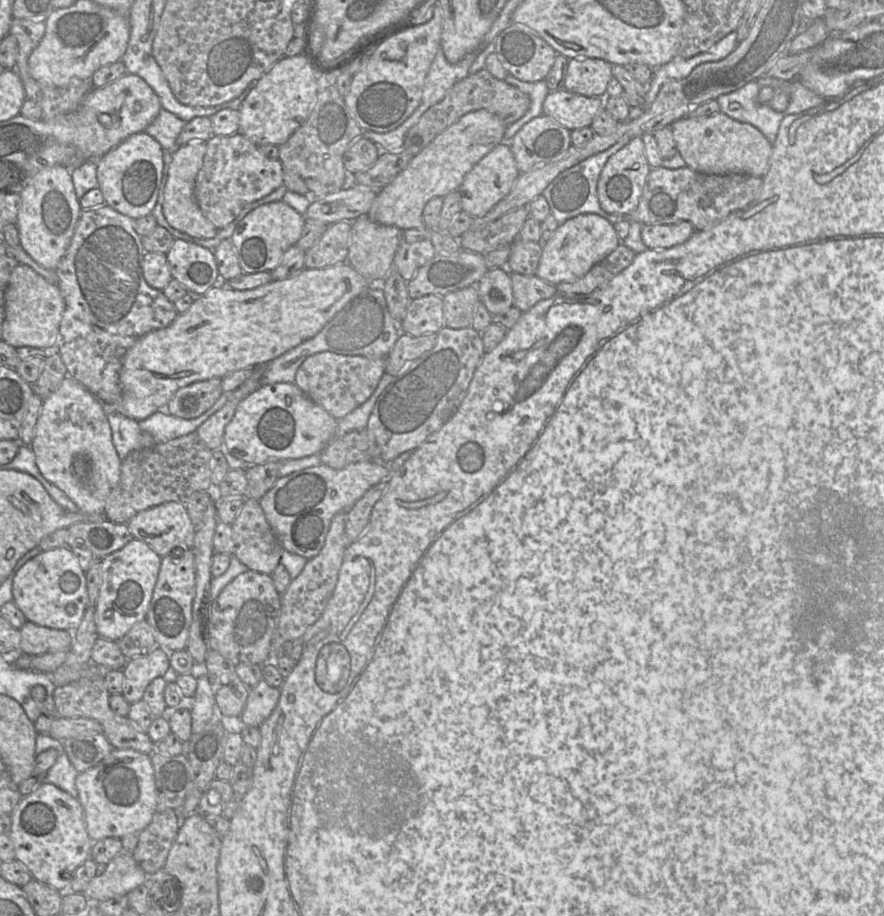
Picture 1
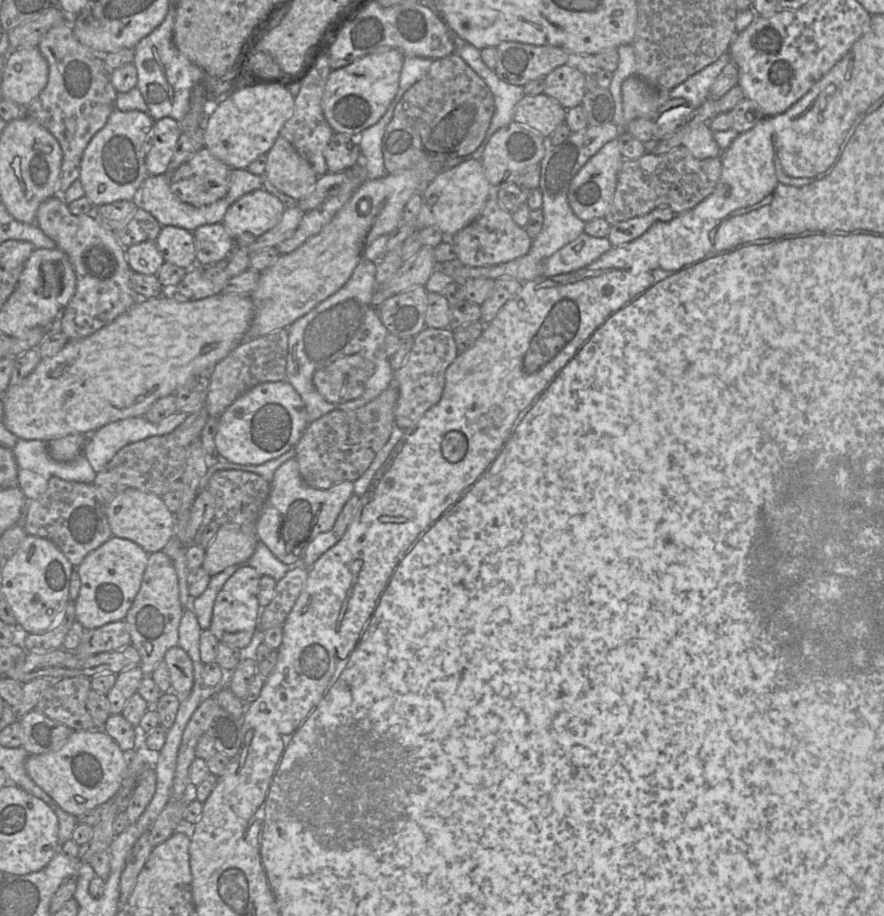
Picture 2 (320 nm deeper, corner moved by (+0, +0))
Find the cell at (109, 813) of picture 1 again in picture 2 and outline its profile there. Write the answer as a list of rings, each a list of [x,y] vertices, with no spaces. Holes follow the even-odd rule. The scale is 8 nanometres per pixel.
[[[103,730],[73,731],[61,749],[30,755],[25,770],[64,811],[78,817],[106,803],[119,791],[128,769],[129,753],[123,752]]]

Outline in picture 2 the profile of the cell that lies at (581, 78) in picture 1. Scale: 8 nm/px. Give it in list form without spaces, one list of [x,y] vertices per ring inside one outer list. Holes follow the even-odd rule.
[[[561,65],[546,75],[544,94],[556,99],[565,109],[581,105],[586,93],[585,76],[574,67]]]

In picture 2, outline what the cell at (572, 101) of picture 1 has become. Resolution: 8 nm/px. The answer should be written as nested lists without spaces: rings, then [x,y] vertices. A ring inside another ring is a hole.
[[[542,93],[524,95],[514,108],[513,121],[527,125],[549,137],[565,122],[567,109],[556,99]]]

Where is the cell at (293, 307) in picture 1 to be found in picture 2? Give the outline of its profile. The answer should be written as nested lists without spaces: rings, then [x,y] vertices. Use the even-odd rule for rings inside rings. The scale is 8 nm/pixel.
[[[164,289],[164,294],[150,299],[140,299],[126,312],[118,316],[112,323],[97,330],[93,334],[78,340],[68,340],[62,350],[53,357],[40,360],[39,364],[22,382],[9,385],[1,395],[4,406],[4,425],[18,439],[42,440],[48,442],[52,439],[65,437],[70,434],[90,435],[99,428],[121,419],[144,416],[149,407],[158,399],[175,392],[196,377],[210,379],[213,368],[224,359],[236,346],[245,340],[246,333],[253,318],[253,304],[249,295],[217,294],[201,300],[190,301],[174,296],[171,289]]]

